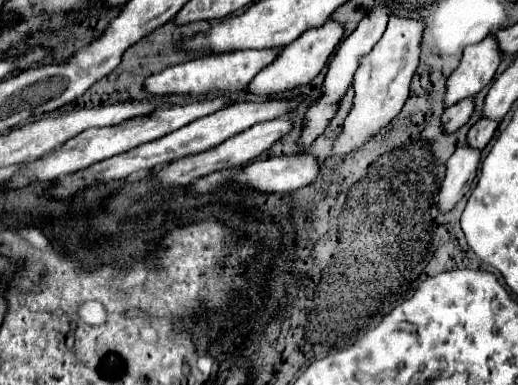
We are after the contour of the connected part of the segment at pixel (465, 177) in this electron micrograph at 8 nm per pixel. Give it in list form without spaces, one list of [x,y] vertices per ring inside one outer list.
[[[466,143],[454,151],[454,155],[446,163],[446,177],[442,181],[438,195],[440,213],[450,211],[470,191],[478,165],[480,165],[480,149],[468,147]]]

